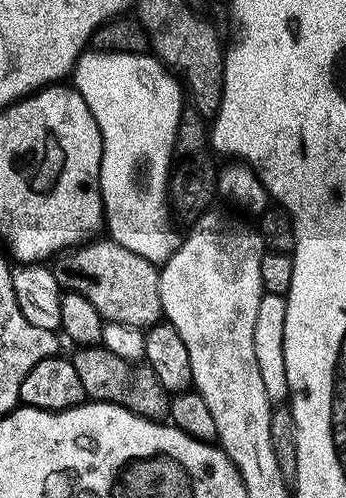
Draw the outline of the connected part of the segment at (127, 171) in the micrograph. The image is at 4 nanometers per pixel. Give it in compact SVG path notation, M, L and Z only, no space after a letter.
M99 51L81 53L70 74L70 81L80 92L82 99L86 99L86 107L90 107L102 135L100 194L104 200L107 236L122 247L126 247L126 251L134 251L134 255L142 255L142 259L153 263L167 261L182 240L181 234L179 232L176 234L175 227L168 222L169 202L161 198L161 194L169 194L176 132L181 113L186 106L181 82L155 56L148 53Z

